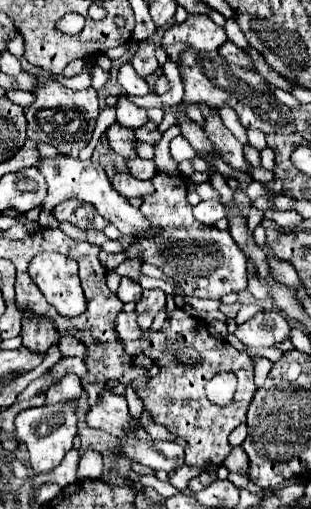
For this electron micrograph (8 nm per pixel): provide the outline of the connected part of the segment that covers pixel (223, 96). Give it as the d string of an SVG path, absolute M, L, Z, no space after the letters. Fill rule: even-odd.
M185 49L183 57L179 59L181 65L181 77L185 85L185 97L183 104L199 105L209 103L211 107L223 107L231 105L247 129L259 129L263 133L295 133L295 121L291 121L291 109L285 107L277 97L269 91L269 81L261 77L257 71L237 67L233 63L227 63L217 51L191 51ZM189 85L189 87L187 87ZM201 85L201 89L199 89Z

